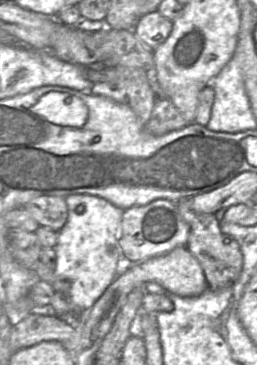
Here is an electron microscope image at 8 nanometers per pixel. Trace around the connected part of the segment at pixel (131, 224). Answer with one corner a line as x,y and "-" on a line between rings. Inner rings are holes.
156,199
143,206
133,206
123,211
118,244
123,260
132,265
185,246
190,227
180,214
176,202

